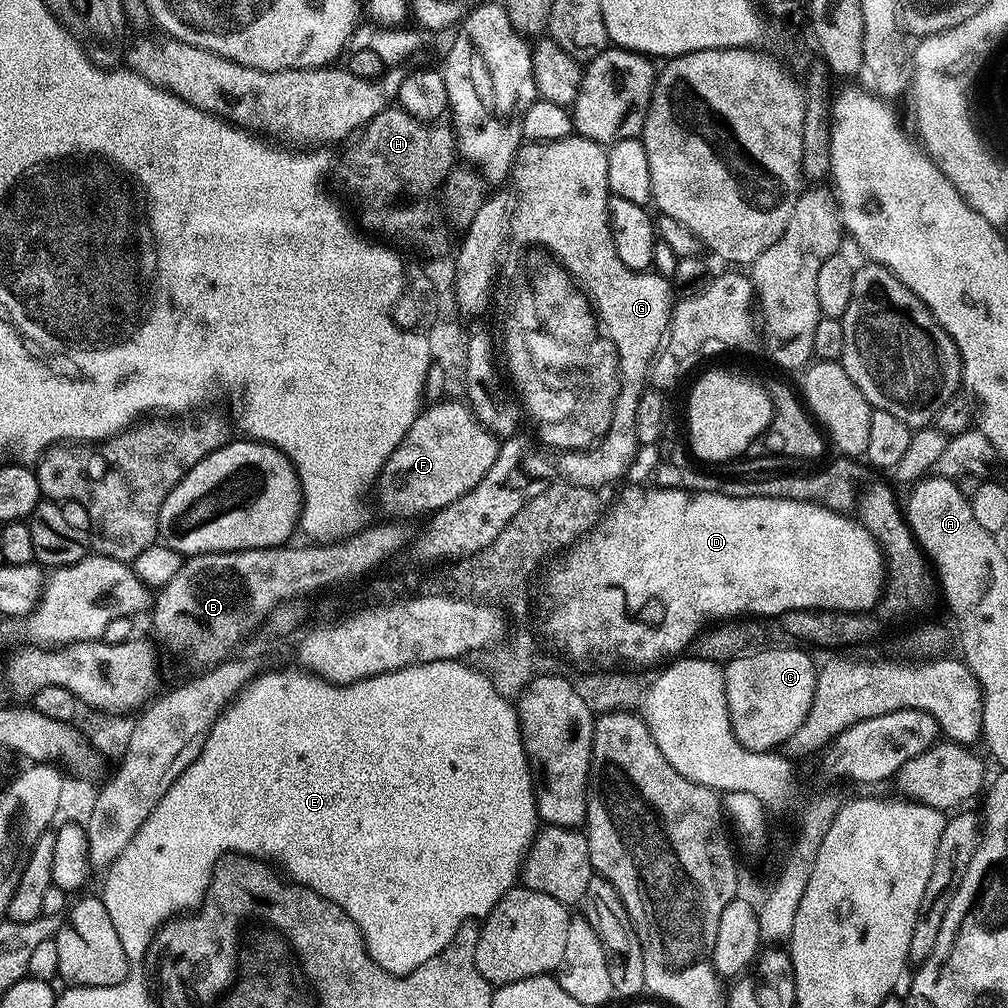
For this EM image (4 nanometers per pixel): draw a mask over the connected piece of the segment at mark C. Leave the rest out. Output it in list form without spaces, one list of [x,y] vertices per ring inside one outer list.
[[[800,646],[768,647],[736,655],[723,665],[726,706],[734,738],[746,750],[755,752],[770,752],[786,743],[790,734],[806,722],[816,689],[818,664],[812,661],[811,651]]]

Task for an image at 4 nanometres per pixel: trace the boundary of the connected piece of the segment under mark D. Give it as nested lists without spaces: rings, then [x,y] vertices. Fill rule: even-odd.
[[[627,488],[619,493],[612,513],[605,515],[593,527],[578,546],[567,549],[564,564],[552,572],[552,613],[544,620],[544,632],[552,644],[568,660],[576,664],[589,664],[592,670],[636,670],[652,668],[655,664],[671,662],[689,651],[691,642],[713,622],[732,622],[737,618],[779,618],[785,612],[810,610],[811,612],[871,613],[881,603],[886,588],[885,556],[879,545],[863,528],[858,519],[833,508],[823,508],[805,500],[786,498],[730,498],[727,491],[689,492],[630,492]]]

